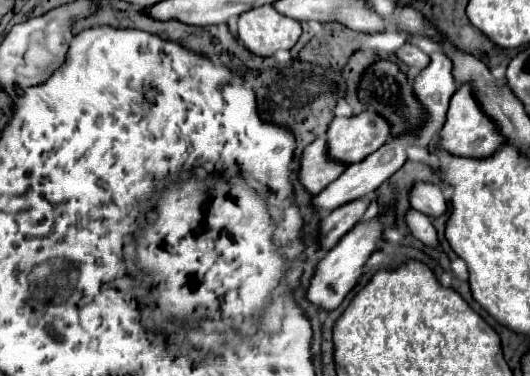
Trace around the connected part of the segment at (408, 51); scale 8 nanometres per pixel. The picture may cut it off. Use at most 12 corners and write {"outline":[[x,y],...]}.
{"outline":[[405,44],[395,54],[405,66],[423,70],[429,56],[415,44]]}

